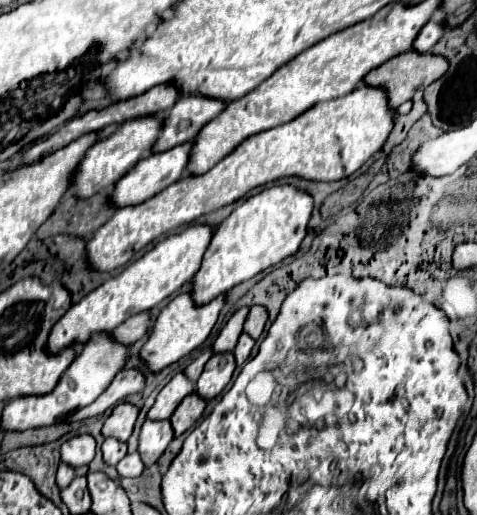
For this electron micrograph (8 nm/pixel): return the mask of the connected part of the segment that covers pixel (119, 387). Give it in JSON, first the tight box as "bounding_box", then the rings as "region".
{"bounding_box":[66,369,146,421],"region":[[[122,369],[114,381],[108,385],[108,389],[88,407],[74,411],[70,417],[66,417],[68,421],[80,421],[86,417],[94,417],[104,413],[106,409],[110,409],[112,405],[116,405],[122,397],[128,397],[132,393],[140,393],[146,385],[146,377],[140,373],[140,369]]]}

